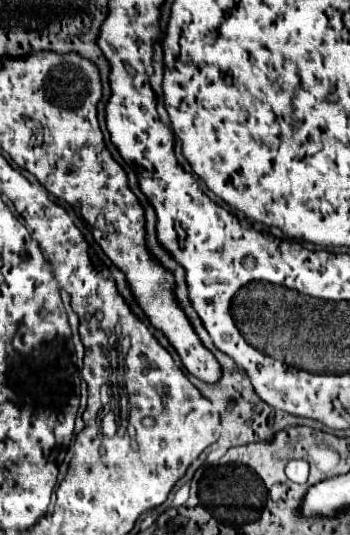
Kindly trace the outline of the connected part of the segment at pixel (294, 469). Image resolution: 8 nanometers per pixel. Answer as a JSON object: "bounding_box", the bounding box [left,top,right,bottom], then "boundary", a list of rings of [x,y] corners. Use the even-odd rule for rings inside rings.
{"bounding_box":[286,460,309,483],"boundary":[[[291,460],[286,465],[286,475],[294,483],[306,483],[309,474],[309,464],[304,460]]]}

